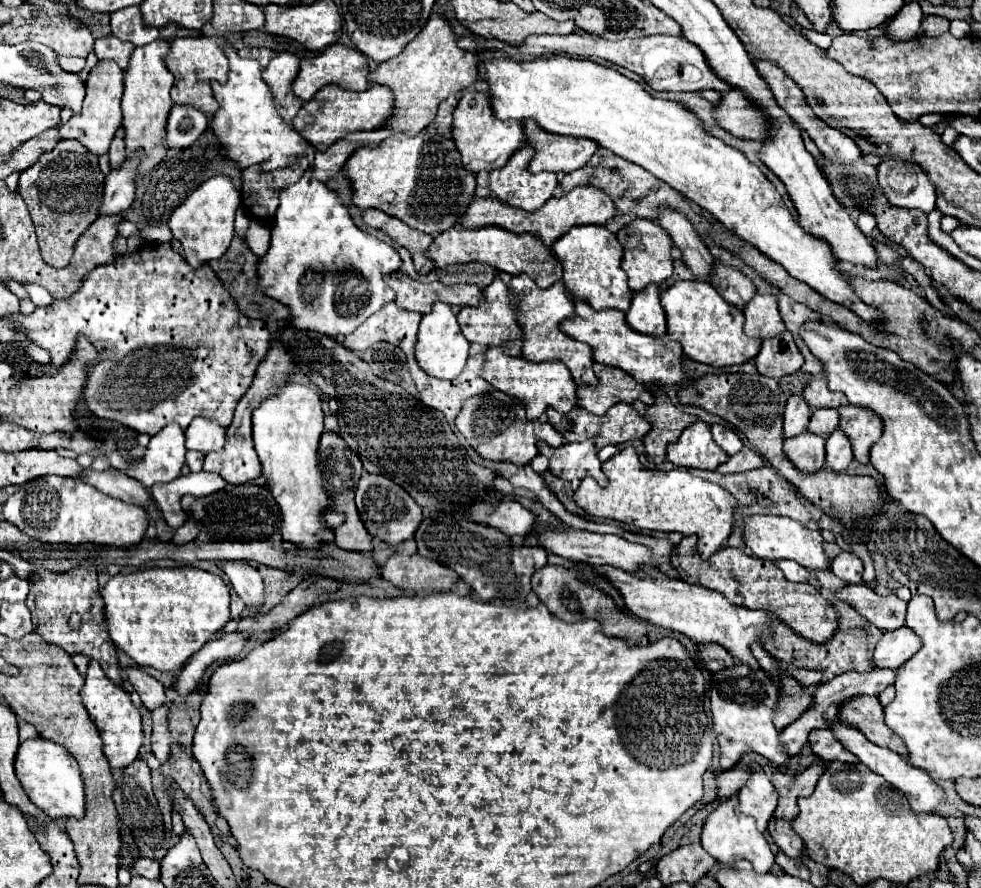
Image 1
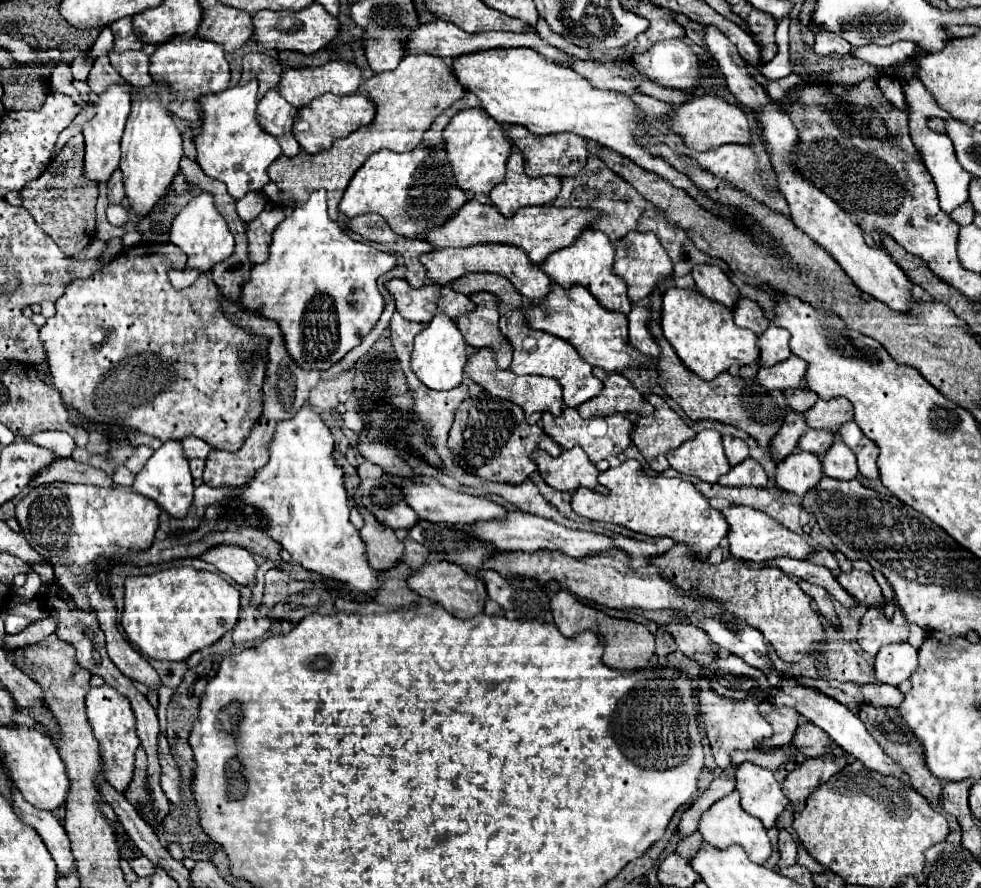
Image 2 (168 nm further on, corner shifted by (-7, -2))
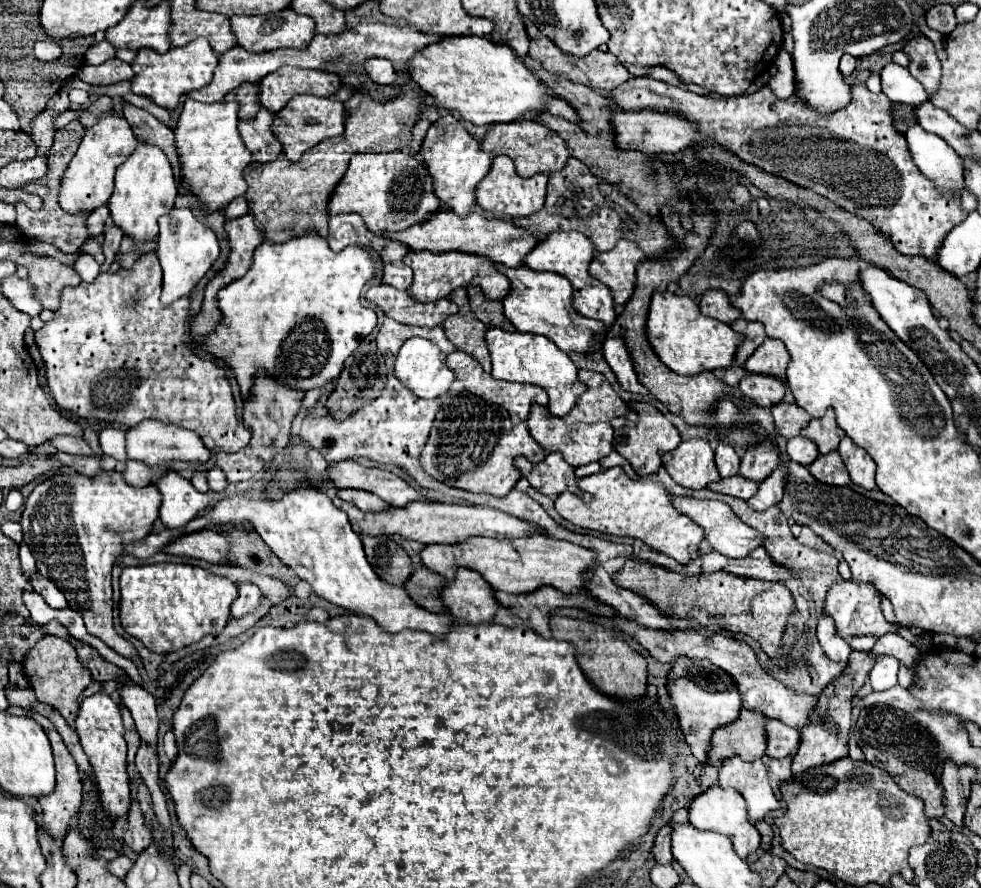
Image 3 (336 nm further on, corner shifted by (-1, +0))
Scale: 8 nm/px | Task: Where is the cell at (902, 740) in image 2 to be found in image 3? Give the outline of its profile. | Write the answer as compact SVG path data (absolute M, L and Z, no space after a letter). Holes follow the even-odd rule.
M878 704L870 708L862 708L860 716L856 720L856 742L862 748L866 760L882 770L886 770L902 790L918 796L924 800L926 816L928 818L942 818L944 816L944 804L942 804L942 784L940 774L944 766L944 756L932 736L920 726L912 714Z

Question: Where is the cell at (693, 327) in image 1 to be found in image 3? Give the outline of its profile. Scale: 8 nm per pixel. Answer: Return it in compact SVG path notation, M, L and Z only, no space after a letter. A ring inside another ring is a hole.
M654 292L646 324L648 340L656 356L674 372L684 376L694 376L704 370L728 368L734 364L734 354L742 342L742 334L734 332L728 324L716 318L706 318L698 304L684 294L674 292Z

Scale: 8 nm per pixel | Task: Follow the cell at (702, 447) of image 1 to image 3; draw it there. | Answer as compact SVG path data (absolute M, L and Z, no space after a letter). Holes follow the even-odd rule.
M694 438L694 440L686 440L682 442L676 450L662 454L662 464L668 470L668 474L686 488L706 488L710 482L720 480L720 474L716 470L716 462L714 462L714 450L708 442L708 438Z

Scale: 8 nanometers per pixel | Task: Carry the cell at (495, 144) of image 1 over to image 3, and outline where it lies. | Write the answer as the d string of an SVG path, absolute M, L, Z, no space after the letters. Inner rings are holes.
M446 114L436 120L422 144L422 160L426 162L430 174L434 176L434 192L436 196L452 208L456 214L466 216L474 210L476 204L476 186L490 172L494 154L484 152L480 140L476 140L454 114Z

